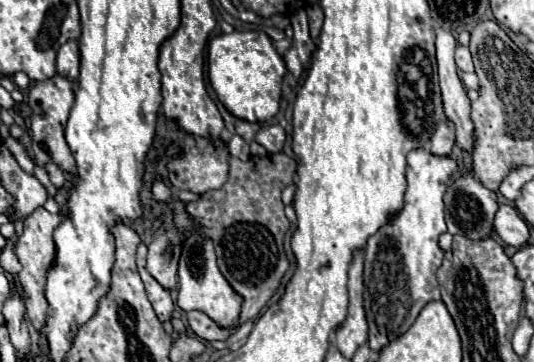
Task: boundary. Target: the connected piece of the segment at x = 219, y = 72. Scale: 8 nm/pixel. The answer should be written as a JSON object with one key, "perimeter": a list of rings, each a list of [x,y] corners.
{"perimeter":[[[233,31],[229,35],[217,35],[209,43],[207,67],[217,99],[231,115],[249,123],[265,123],[275,117],[281,101],[281,81],[287,67],[263,31]]]}

